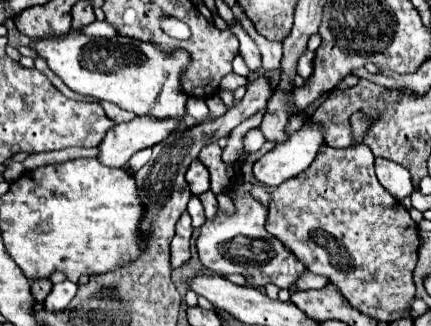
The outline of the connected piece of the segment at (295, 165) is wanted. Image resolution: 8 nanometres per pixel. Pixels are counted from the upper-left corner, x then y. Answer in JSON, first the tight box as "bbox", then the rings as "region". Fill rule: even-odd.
{"bbox":[253,118,323,188],"region":[[[309,118],[309,124],[301,126],[285,142],[261,156],[253,166],[253,174],[257,180],[275,188],[285,180],[305,172],[323,144],[323,126]]]}

